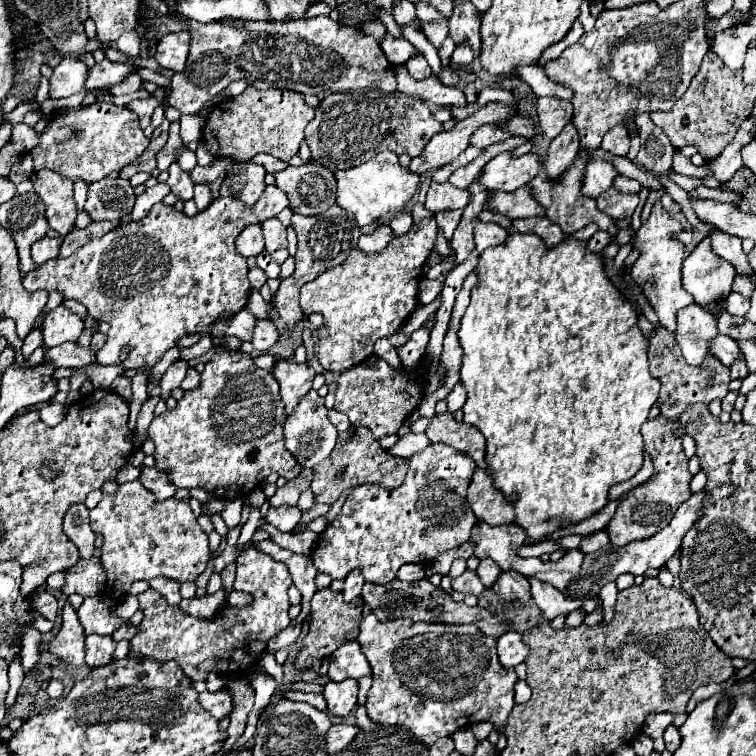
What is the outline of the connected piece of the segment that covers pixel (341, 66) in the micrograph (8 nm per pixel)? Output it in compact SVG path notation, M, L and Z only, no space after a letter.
M181 16L175 18L191 24L189 32L193 36L187 70L171 78L171 106L183 114L197 114L215 94L241 78L259 90L287 88L317 96L359 88L381 88L383 92L395 92L397 88L393 64L385 58L379 42L329 16L291 22L249 20L241 30L221 22L199 24Z

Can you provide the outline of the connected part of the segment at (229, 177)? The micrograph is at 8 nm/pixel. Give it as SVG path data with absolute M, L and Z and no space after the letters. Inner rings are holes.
M237 162L225 174L221 196L239 198L245 204L255 204L265 190L265 168L255 162Z

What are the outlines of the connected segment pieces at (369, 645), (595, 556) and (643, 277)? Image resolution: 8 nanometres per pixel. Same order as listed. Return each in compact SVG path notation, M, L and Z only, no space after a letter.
M367 614L359 622L357 642L373 668L373 684L367 692L367 716L379 724L401 724L407 726L421 742L435 744L443 736L453 736L457 730L477 722L489 722L493 730L503 734L507 716L515 706L513 686L517 674L513 668L503 668L497 660L497 638L485 636L473 624L437 624L437 622L411 622L397 618L379 622L375 614Z
M705 490L693 494L687 502L683 502L679 506L679 510L675 512L673 520L667 524L667 528L659 530L655 536L645 538L645 540L635 540L623 548L615 548L611 544L605 544L603 548L599 548L597 552L585 554L581 572L577 576L571 578L569 588L567 588L567 596L573 598L583 598L583 596L597 596L599 590L607 584L607 582L615 582L617 576L621 574L631 574L631 576L639 576L645 574L645 570L649 568L663 568L665 562L679 550L679 544L685 536L685 532L691 528L691 522L695 522L695 518L699 516L699 512L703 510L703 500L707 500Z
M657 200L651 210L649 222L645 222L637 230L637 238L631 240L637 250L641 250L641 258L631 268L631 278L637 282L637 286L643 290L645 298L653 306L653 310L659 316L659 322L665 330L673 332L677 330L677 312L689 304L693 304L693 296L687 294L687 290L681 284L681 264L683 264L683 244L679 240L673 240L673 232L679 232L683 226L669 216L669 212L663 210L661 202Z

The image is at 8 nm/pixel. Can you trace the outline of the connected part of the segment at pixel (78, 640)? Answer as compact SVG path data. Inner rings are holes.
M69 602L63 606L63 626L49 650L65 664L81 666L85 662L85 632L75 608Z

